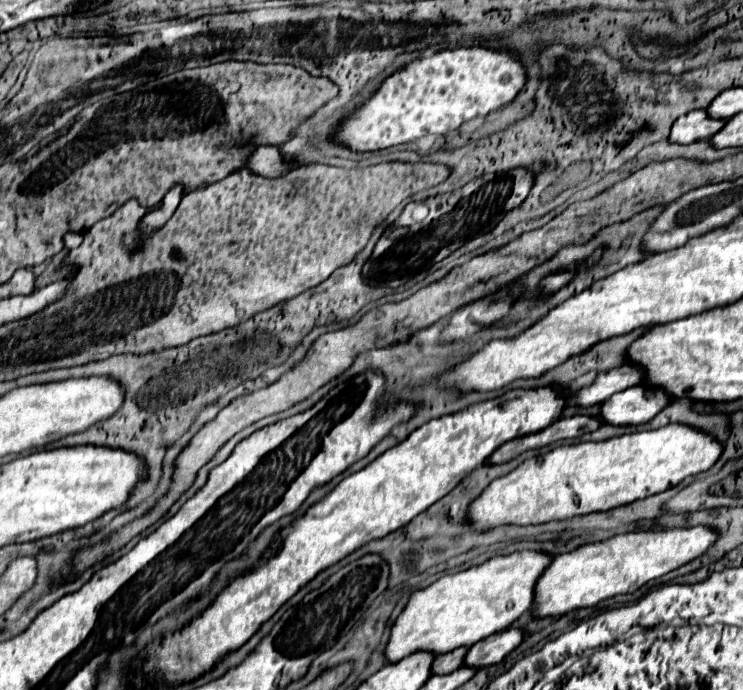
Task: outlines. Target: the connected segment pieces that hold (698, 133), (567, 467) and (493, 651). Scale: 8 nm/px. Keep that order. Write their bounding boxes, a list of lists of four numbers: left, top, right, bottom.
[[668,110,724,144],[468,424,724,530],[464,628,524,668]]

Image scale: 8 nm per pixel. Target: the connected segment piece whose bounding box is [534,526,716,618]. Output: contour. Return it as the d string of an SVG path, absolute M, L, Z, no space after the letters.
M666 528L666 530L638 530L616 534L608 540L582 544L572 552L556 556L544 570L536 584L534 616L562 616L576 608L594 606L606 598L636 592L648 580L660 578L670 570L702 556L716 542L716 528Z

